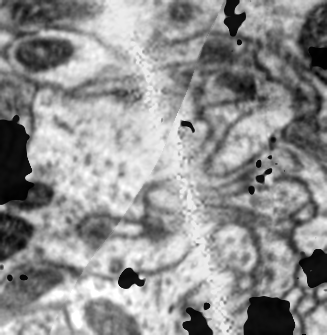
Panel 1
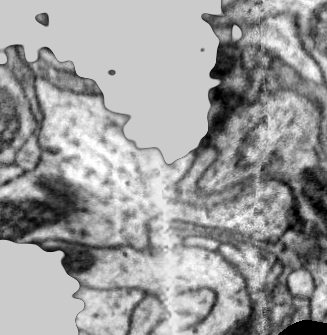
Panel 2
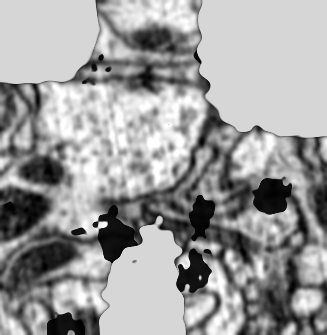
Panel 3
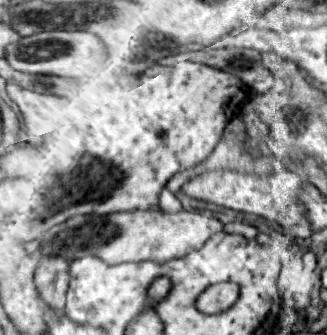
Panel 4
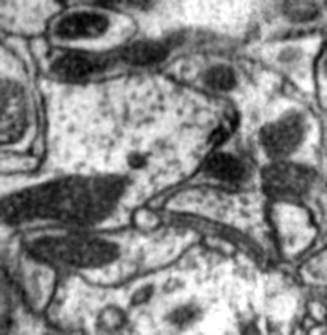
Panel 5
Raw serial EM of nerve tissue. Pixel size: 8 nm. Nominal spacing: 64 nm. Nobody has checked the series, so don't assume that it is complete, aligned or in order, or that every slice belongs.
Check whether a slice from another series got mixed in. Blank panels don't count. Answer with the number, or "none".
none

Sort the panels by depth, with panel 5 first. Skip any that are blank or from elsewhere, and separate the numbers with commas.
5, 4, 2, 3, 1

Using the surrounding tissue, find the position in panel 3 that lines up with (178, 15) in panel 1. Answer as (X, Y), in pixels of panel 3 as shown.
(189, 9)

